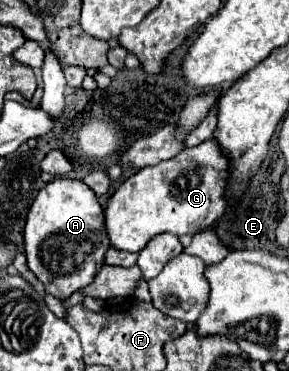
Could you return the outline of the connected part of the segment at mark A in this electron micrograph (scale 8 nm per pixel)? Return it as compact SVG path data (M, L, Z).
M56 177L38 191L26 217L24 253L28 269L44 283L46 293L64 301L74 291L84 289L102 269L108 247L104 211L88 185L78 179Z

